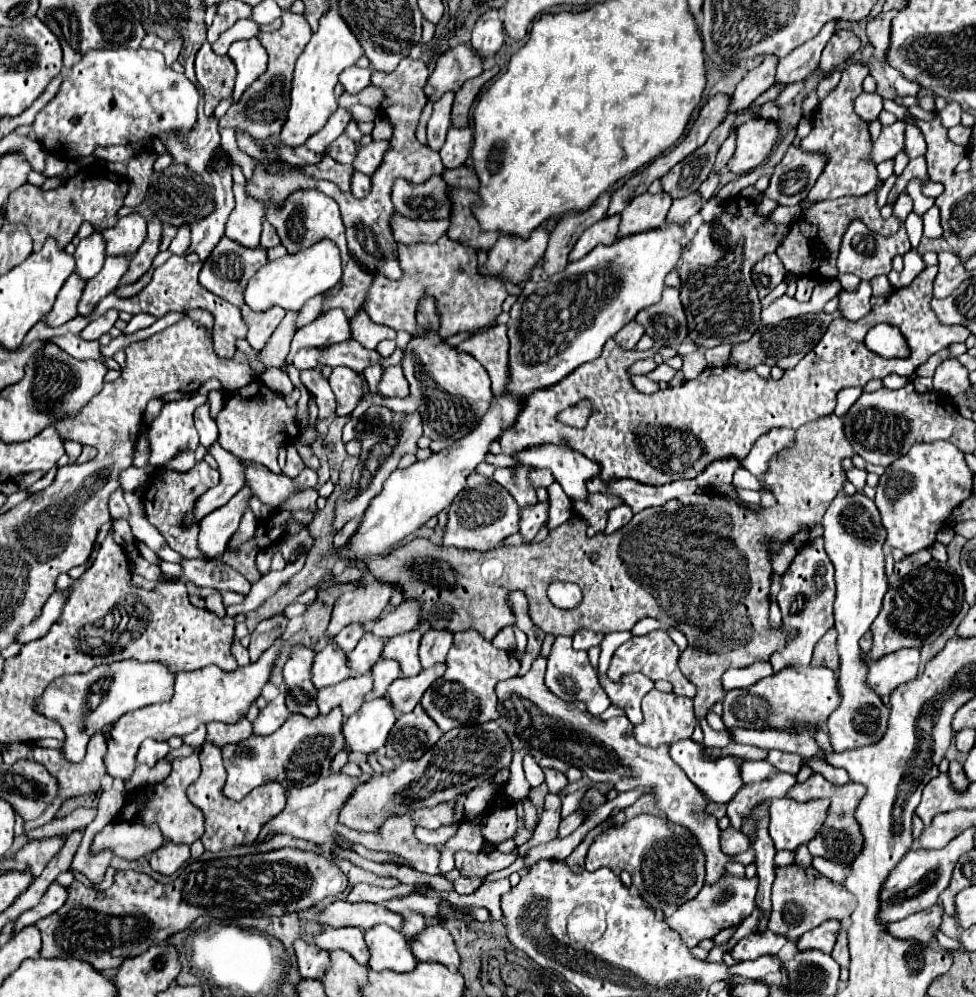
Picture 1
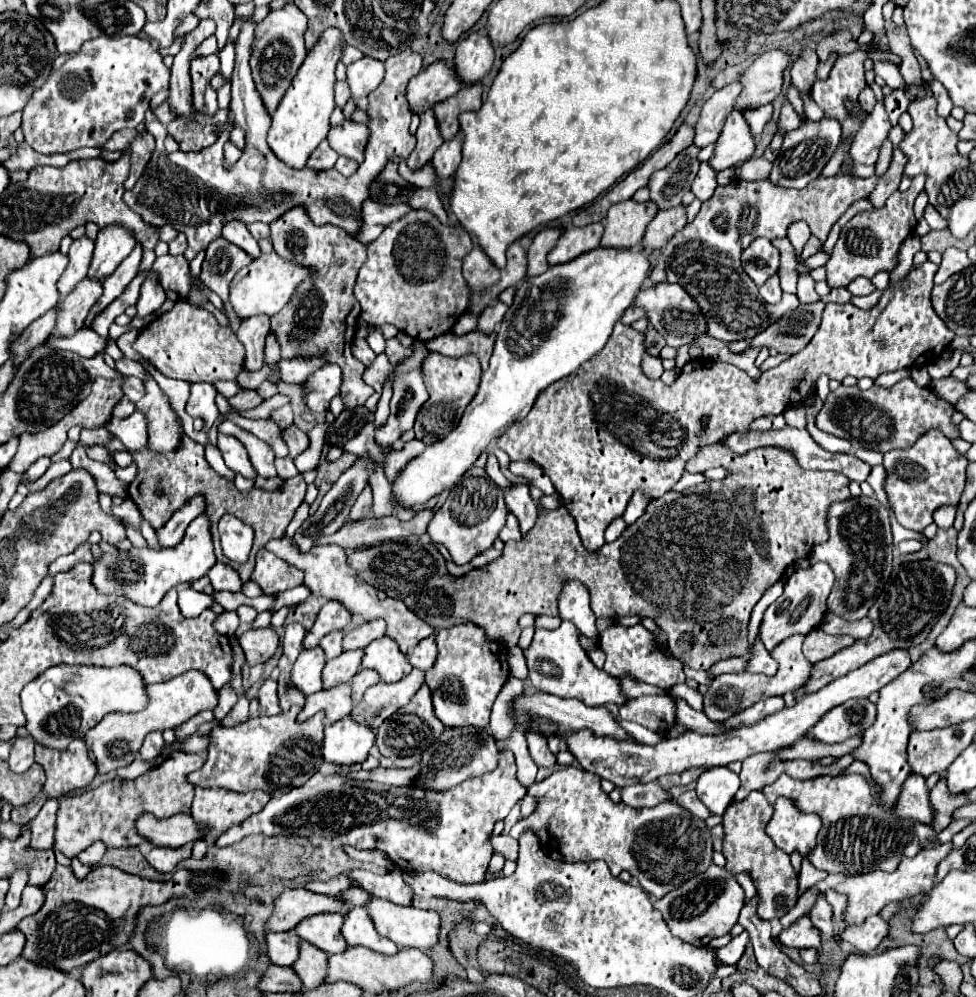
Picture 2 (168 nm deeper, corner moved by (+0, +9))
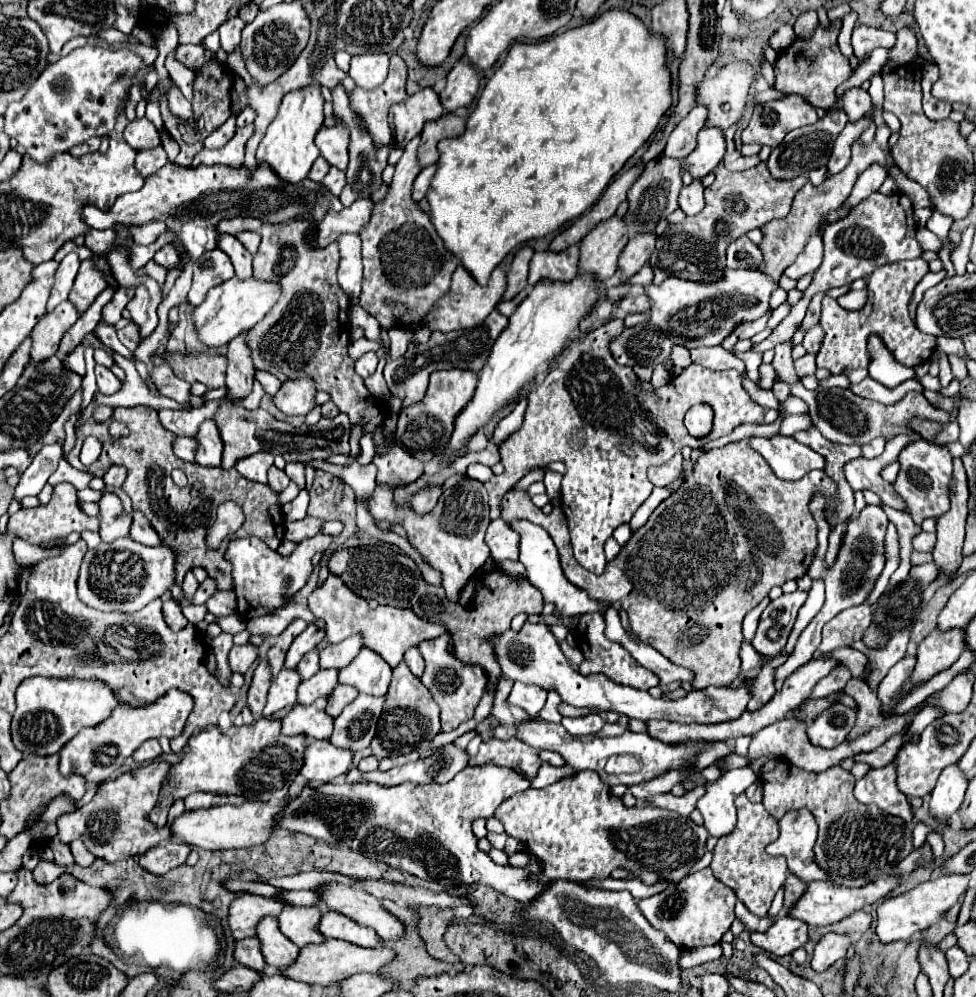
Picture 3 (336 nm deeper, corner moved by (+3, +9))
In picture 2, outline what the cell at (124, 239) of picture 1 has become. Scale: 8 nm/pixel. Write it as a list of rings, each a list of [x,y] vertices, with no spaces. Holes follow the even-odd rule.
[[[109,225],[95,239],[95,253],[89,267],[89,277],[105,279],[133,251],[135,235],[123,225]]]

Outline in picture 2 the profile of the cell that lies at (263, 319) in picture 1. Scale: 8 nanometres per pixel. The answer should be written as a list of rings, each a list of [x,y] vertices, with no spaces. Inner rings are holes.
[[[255,315],[255,317],[247,317],[241,321],[237,337],[247,349],[247,355],[245,355],[247,371],[257,371],[263,367],[263,349],[265,349],[265,339],[269,331],[271,331],[269,315]]]

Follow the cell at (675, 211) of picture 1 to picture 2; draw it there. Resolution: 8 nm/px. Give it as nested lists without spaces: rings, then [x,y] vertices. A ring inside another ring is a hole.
[[[683,203],[673,209],[663,209],[649,223],[641,245],[645,245],[645,249],[649,251],[661,249],[673,237],[673,233],[677,233],[685,223],[687,223],[687,207]]]

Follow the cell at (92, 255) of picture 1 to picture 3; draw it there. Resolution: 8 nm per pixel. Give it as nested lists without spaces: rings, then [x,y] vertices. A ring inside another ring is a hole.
[[[68,253],[58,269],[56,269],[56,275],[54,275],[54,285],[50,289],[50,299],[48,299],[48,305],[46,305],[46,311],[50,313],[58,303],[66,301],[68,299],[68,293],[72,289],[72,283],[74,283],[74,277],[78,273],[78,267],[80,267],[80,261],[78,261],[78,255],[76,253]]]

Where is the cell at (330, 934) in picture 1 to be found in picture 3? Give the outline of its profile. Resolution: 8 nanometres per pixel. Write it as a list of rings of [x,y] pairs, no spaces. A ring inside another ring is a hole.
[[[284,907],[278,915],[280,931],[298,947],[310,943],[322,943],[324,937],[318,933],[318,907]]]

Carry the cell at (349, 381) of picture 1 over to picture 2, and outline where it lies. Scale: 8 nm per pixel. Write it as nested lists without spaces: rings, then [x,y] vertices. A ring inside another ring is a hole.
[[[329,363],[325,365],[325,369],[313,373],[313,377],[309,377],[305,383],[307,407],[317,413],[327,411],[331,399],[341,393],[341,381],[343,381],[343,373],[341,367],[337,367],[335,363]]]

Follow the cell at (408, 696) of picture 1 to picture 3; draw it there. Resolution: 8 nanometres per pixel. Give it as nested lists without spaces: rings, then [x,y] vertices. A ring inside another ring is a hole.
[[[358,695],[344,711],[334,719],[334,731],[328,737],[338,749],[350,749],[352,753],[362,751],[370,745],[376,723],[380,719],[384,697]]]

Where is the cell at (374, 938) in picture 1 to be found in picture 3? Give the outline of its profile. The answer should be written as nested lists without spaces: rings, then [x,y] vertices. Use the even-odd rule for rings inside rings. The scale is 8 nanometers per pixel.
[[[324,913],[320,917],[318,931],[324,935],[324,939],[340,939],[340,941],[348,941],[360,947],[380,945],[380,937],[378,933],[374,933],[374,929],[362,927],[356,921],[342,917],[340,913]]]

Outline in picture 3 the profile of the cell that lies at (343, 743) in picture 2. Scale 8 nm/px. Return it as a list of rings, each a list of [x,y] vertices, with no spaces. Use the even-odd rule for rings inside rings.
[[[310,741],[304,751],[304,763],[298,771],[310,785],[332,783],[352,765],[348,749],[334,749],[330,741]]]

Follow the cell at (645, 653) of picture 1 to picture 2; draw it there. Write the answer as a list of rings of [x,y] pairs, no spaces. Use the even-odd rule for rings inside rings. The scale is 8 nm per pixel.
[[[615,623],[613,627],[609,627],[605,633],[599,635],[599,647],[605,651],[607,661],[605,661],[605,671],[613,677],[619,677],[621,673],[633,673],[633,677],[637,677],[639,681],[657,685],[661,689],[669,689],[675,683],[685,683],[685,673],[683,673],[683,663],[665,655],[661,649],[657,649],[655,645],[655,635],[651,631],[647,631],[643,625],[635,625],[635,627],[623,627],[619,623]]]

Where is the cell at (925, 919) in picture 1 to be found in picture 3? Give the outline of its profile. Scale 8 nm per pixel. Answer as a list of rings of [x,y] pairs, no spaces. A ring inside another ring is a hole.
[[[828,933],[824,935],[812,955],[810,967],[814,971],[826,971],[828,967],[832,967],[836,961],[844,959],[846,949],[850,947],[850,937],[848,935],[836,935],[836,933]]]

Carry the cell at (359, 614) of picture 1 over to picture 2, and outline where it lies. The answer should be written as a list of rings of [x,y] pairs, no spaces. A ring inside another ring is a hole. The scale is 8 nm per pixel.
[[[327,601],[323,605],[323,609],[317,615],[317,621],[313,625],[313,629],[307,633],[305,637],[305,647],[317,647],[319,641],[335,629],[347,629],[349,623],[353,619],[353,613],[349,613],[349,609],[345,609],[343,603],[339,601]]]

